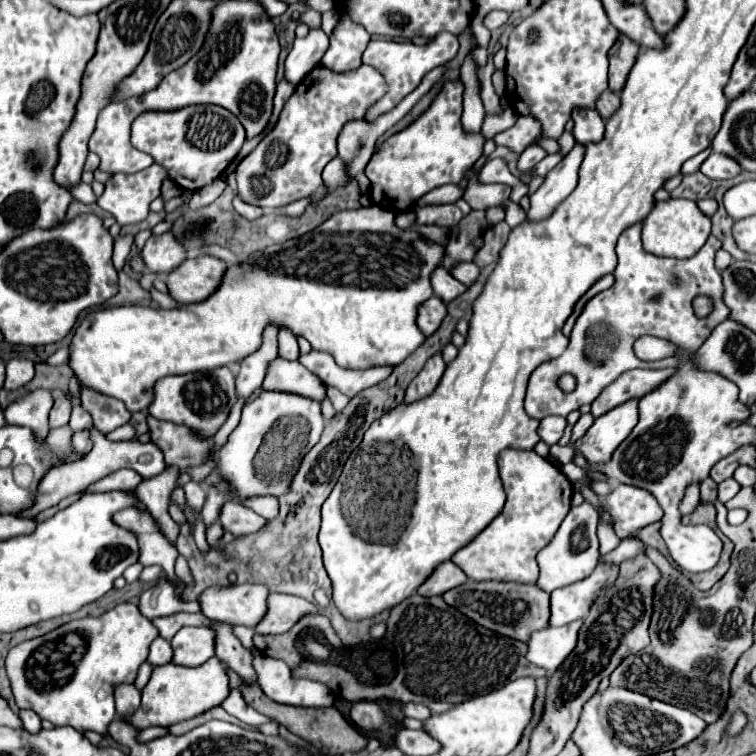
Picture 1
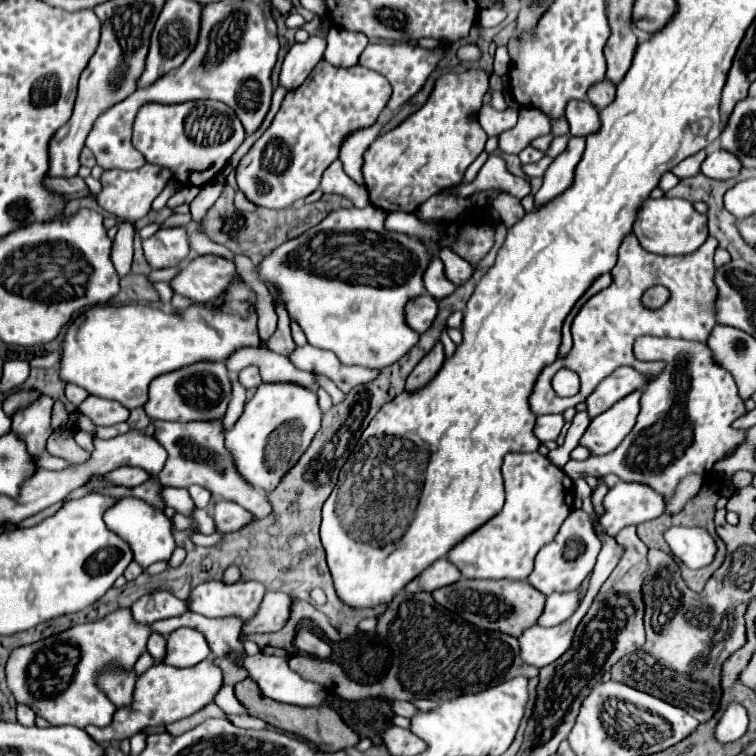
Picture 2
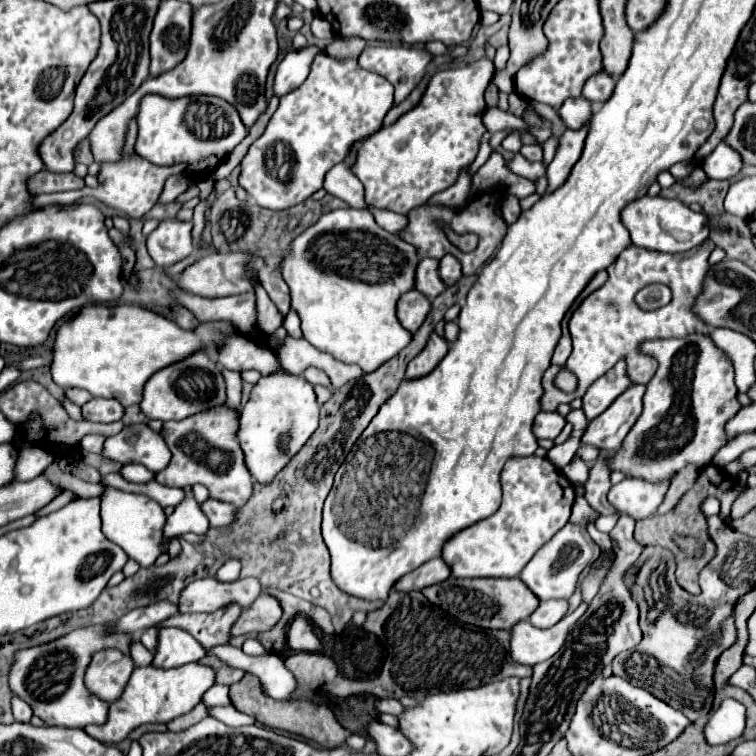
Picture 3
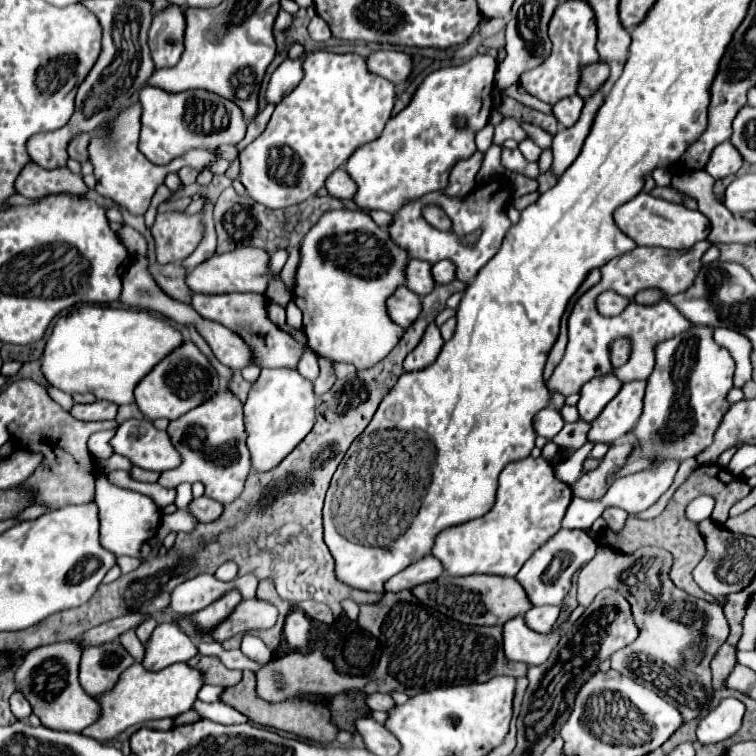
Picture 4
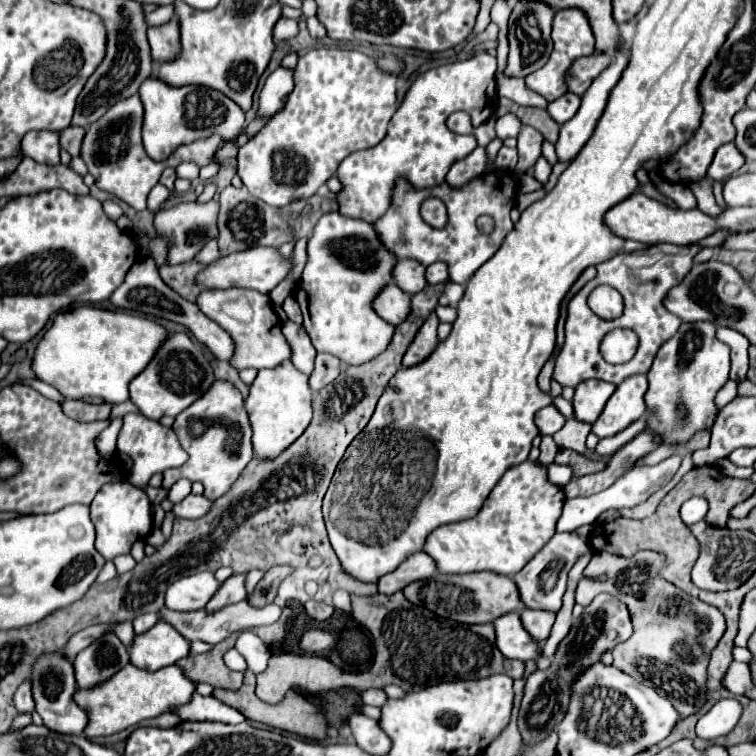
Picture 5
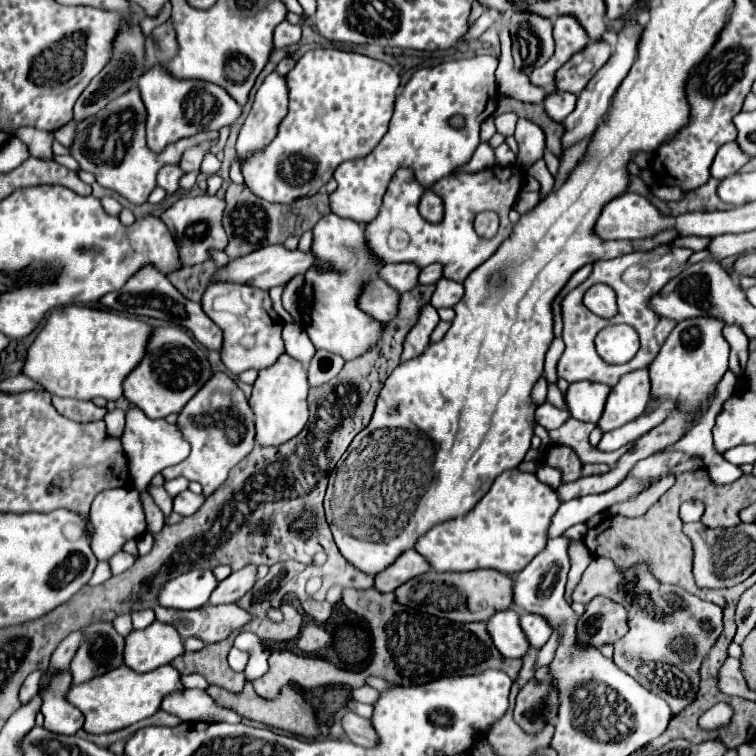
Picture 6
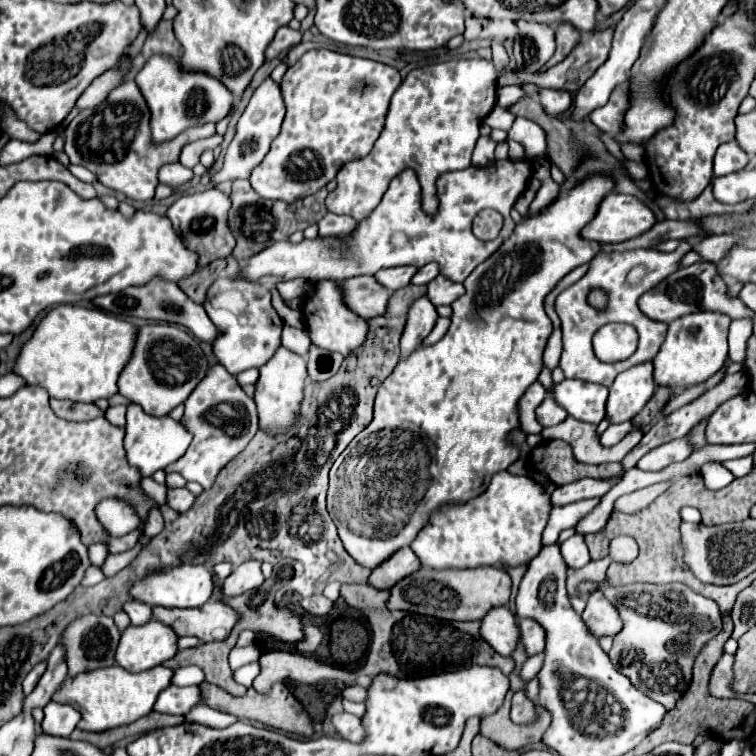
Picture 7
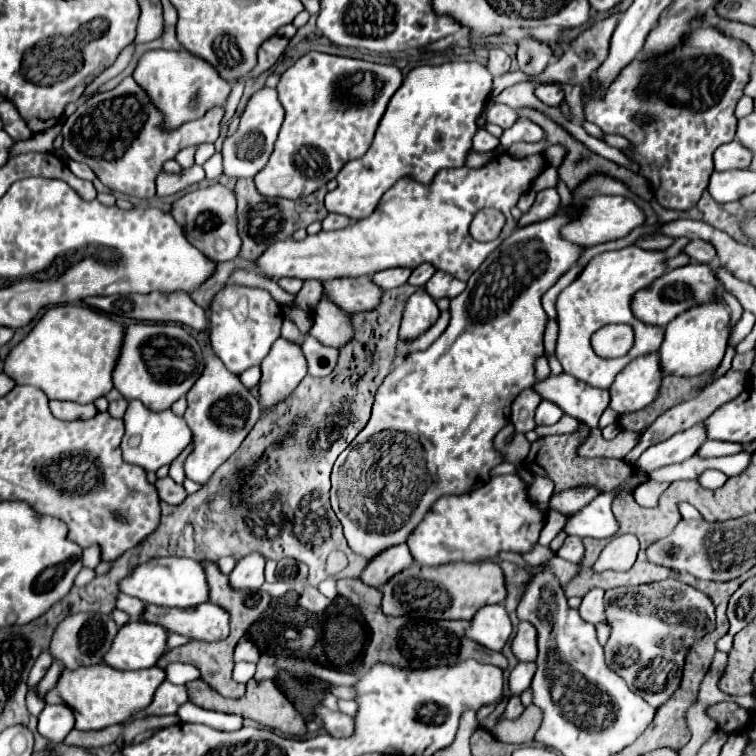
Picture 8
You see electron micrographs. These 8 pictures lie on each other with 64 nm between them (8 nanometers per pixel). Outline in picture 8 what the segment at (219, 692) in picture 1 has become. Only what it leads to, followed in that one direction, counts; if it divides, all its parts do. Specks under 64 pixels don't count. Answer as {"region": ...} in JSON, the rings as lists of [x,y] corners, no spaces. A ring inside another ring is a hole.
{"region":[[[106,664],[98,666],[80,666],[78,670],[62,670],[62,676],[54,690],[48,692],[46,702],[52,702],[52,694],[60,696],[64,704],[68,704],[74,710],[76,716],[76,728],[78,730],[102,730],[114,724],[122,724],[130,718],[134,718],[138,712],[148,708],[148,702],[152,702],[152,696],[156,688],[166,680],[166,672],[158,666],[136,670],[136,672],[124,672],[116,670]]]}

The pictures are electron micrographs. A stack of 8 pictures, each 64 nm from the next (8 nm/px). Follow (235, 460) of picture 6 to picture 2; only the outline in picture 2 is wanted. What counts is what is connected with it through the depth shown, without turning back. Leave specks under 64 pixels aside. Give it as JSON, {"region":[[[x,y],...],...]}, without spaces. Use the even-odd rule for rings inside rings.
{"region":[[[154,420],[154,438],[164,446],[168,452],[168,460],[158,474],[160,482],[166,486],[178,486],[178,488],[188,488],[192,484],[204,486],[206,490],[212,492],[212,496],[232,500],[240,504],[242,508],[250,510],[254,516],[264,518],[268,512],[272,512],[272,504],[268,504],[268,498],[262,490],[248,486],[238,472],[234,470],[230,454],[224,450],[224,430],[220,422],[162,422]],[[184,432],[184,436],[182,436]],[[184,442],[184,444],[182,444]]]}

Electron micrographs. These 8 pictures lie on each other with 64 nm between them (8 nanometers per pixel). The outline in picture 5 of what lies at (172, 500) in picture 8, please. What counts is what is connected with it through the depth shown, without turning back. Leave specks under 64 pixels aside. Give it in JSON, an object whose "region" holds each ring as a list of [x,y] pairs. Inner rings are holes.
{"region":[[[190,494],[180,504],[172,506],[172,514],[174,516],[188,518],[188,520],[196,520],[196,518],[208,514],[210,510],[212,510],[212,502],[208,498],[204,498],[204,496],[194,496],[194,494]]]}

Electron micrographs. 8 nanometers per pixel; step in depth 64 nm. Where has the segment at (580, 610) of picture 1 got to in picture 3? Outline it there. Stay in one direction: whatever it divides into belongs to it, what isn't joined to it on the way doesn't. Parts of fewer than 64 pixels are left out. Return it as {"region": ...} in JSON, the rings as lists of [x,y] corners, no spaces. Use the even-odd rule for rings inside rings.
{"region":[[[546,600],[530,616],[530,624],[536,628],[550,628],[562,620],[568,612],[568,600]]]}

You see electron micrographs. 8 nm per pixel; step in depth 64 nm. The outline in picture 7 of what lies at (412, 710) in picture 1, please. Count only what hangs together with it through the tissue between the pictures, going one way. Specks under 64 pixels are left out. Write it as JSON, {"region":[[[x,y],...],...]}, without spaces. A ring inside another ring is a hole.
{"region":[[[348,686],[346,690],[342,690],[342,696],[352,702],[364,702],[368,696],[368,690],[362,686]]]}

